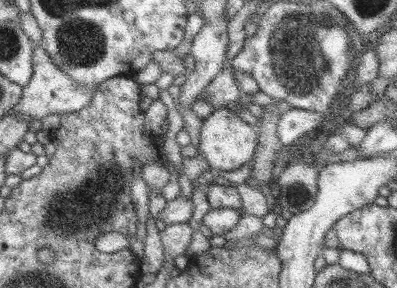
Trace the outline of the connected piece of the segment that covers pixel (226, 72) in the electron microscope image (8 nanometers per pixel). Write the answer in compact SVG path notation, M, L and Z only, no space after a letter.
M228 66L228 68L222 68L222 71L218 72L210 80L210 83L206 84L203 91L194 97L194 101L202 99L210 103L214 111L225 107L226 103L238 102L241 95L240 87L234 80L233 69Z

